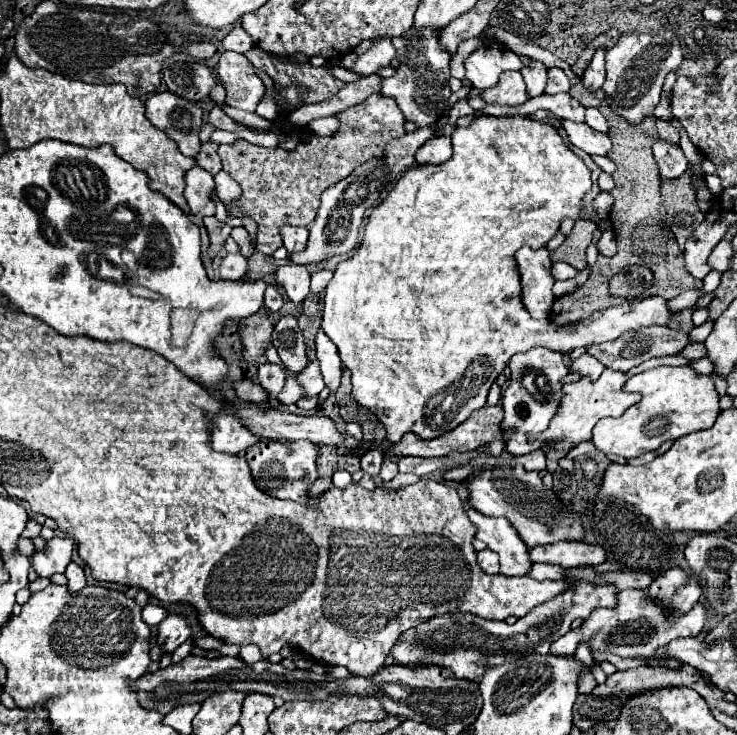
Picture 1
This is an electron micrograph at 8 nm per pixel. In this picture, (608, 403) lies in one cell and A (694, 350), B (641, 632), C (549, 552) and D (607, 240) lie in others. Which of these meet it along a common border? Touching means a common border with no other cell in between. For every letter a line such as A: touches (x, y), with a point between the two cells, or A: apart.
A: apart
B: apart
C: apart
D: apart

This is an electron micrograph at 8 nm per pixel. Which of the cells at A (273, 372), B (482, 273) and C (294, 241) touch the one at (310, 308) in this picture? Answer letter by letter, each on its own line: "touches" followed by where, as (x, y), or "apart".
A: apart
B: touches (321, 314)
C: apart

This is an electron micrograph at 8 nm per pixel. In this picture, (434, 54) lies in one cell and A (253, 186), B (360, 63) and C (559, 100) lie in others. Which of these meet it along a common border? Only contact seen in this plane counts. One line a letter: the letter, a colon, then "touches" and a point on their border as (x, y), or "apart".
A: touches (396, 103)
B: touches (394, 47)
C: apart

